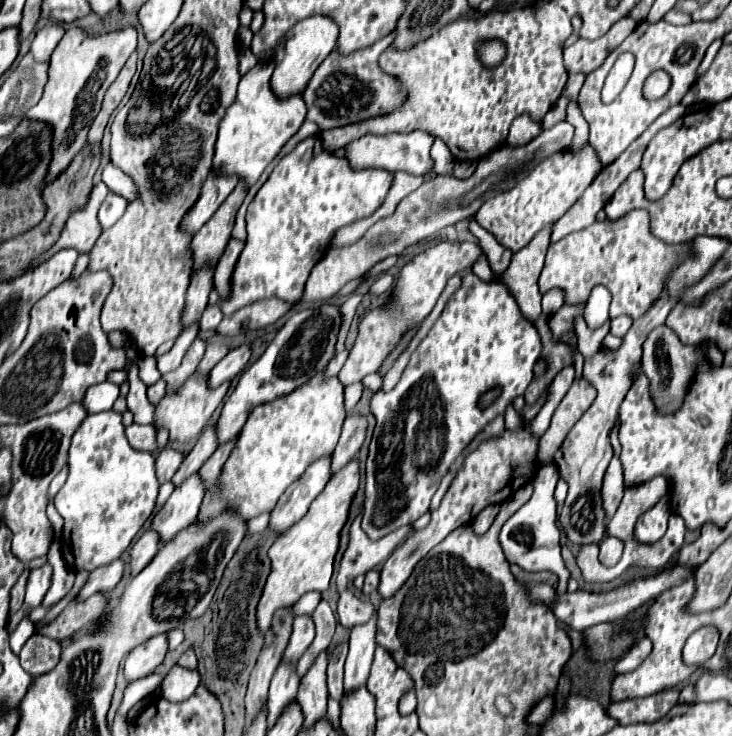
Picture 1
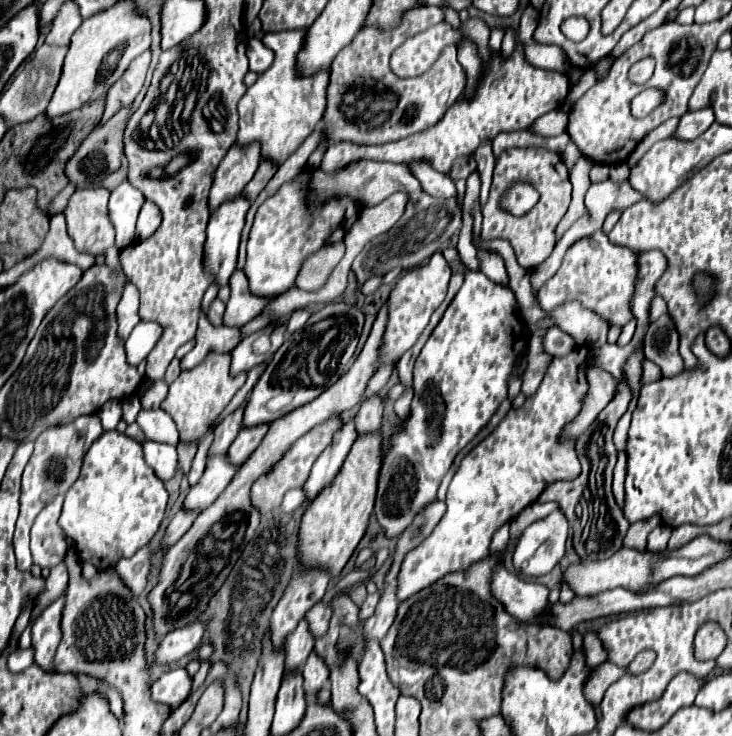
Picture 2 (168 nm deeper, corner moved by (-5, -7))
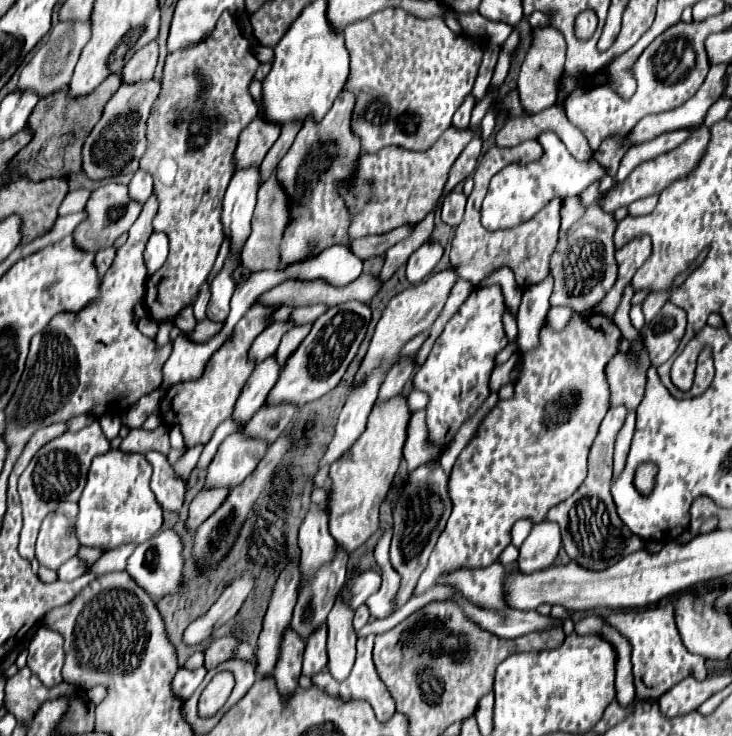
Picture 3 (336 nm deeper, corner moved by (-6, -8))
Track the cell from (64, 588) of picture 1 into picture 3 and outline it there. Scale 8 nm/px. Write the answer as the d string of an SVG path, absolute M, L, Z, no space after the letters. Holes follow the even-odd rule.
M41 625L29 643L27 667L43 681L45 687L59 685L63 681L63 637Z

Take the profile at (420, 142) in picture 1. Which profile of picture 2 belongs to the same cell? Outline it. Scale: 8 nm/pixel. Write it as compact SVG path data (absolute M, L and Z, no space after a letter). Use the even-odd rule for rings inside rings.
M414 162L408 166L412 174L420 180L422 190L428 192L434 198L454 198L456 196L456 186L448 178L448 174L440 174L434 168L430 168L426 162Z

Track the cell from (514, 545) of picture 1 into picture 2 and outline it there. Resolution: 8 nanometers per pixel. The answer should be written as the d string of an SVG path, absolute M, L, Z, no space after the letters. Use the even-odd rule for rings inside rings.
M554 510L524 530L514 550L514 568L528 576L548 574L564 556L566 538L566 516L560 510Z

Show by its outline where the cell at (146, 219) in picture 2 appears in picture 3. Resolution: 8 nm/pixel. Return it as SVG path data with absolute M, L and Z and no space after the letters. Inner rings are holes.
M153 233L145 245L145 265L149 275L155 273L167 259L167 251L169 251L169 243L167 243L167 235L165 233Z

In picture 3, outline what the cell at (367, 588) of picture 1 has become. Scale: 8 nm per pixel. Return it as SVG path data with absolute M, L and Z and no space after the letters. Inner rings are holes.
M361 605L357 611L355 611L355 617L353 617L353 627L355 631L359 631L367 621L369 621L371 613L369 613L369 607L367 605Z

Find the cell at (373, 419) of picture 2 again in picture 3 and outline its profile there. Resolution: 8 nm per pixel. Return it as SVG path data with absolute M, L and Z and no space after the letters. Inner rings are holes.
M403 359L399 363L395 363L391 367L391 371L387 373L381 389L379 389L379 397L377 397L377 403L385 403L389 401L391 397L399 395L407 383L407 379L411 377L413 373L413 359Z

